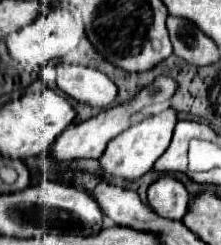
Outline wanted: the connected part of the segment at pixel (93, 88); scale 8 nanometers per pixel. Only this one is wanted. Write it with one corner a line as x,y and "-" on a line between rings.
58,65
58,87
78,103
92,107
96,113
116,103
116,85
98,69
80,65

